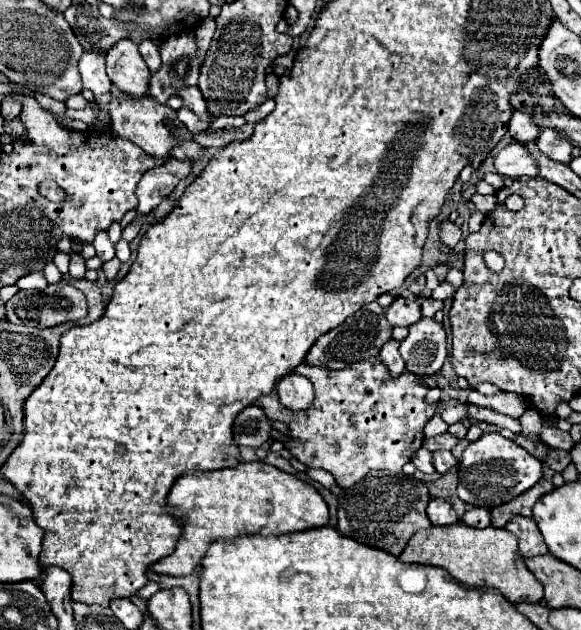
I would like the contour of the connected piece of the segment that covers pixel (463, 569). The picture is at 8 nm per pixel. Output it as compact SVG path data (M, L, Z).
M464 522L450 526L432 526L428 530L420 530L406 544L400 554L402 562L414 564L430 564L446 568L458 582L468 586L492 586L504 594L504 598L512 604L518 602L540 602L544 592L542 584L534 578L534 574L526 568L524 558L518 550L518 540L504 528L472 528Z

